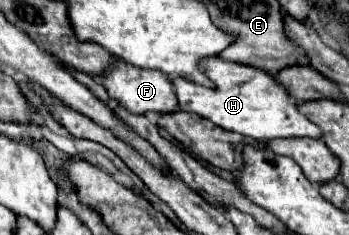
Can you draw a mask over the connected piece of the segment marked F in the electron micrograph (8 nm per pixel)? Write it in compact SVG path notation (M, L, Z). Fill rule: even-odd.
M116 61L112 65L112 69L102 75L102 85L106 87L106 91L110 93L110 97L114 101L118 101L122 107L126 107L132 113L164 115L164 113L178 111L178 99L176 99L176 93L174 93L174 85L172 85L170 77L162 71L138 69L138 67L126 65L124 61Z

